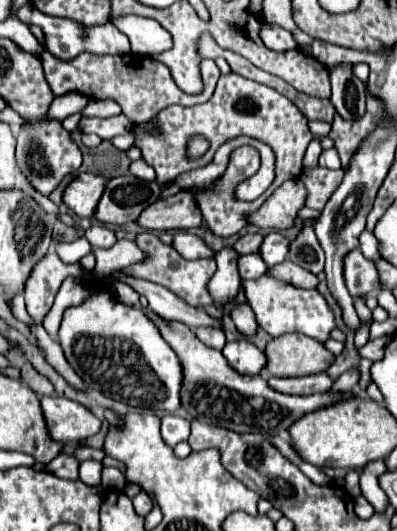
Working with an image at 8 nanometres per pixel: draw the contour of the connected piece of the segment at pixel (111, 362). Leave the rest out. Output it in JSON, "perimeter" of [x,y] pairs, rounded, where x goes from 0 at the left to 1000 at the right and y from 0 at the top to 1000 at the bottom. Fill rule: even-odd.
{"perimeter":[[[275,548],[244,552],[209,574],[174,578],[159,589],[149,646],[184,699],[229,733],[254,736],[264,748],[385,774],[436,778],[456,766],[456,676],[436,665],[426,646],[416,646],[390,605],[355,582],[280,563]]]}

